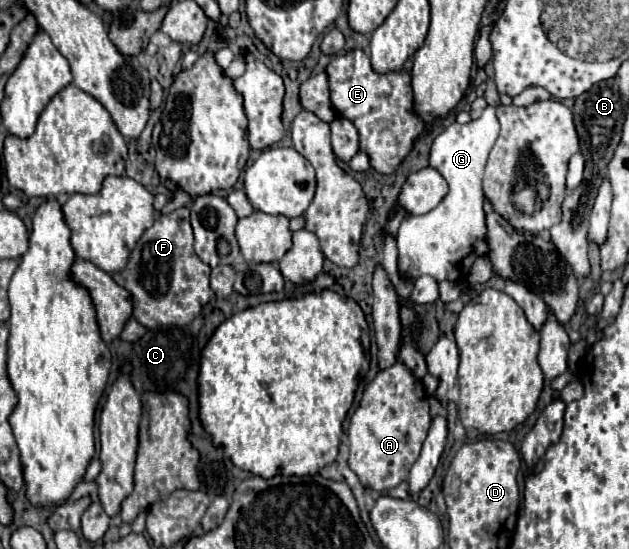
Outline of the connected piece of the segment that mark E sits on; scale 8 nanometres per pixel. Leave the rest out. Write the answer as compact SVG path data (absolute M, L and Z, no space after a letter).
M353 49L333 57L325 67L329 77L329 93L333 109L339 117L349 119L359 133L359 149L369 155L369 163L377 173L393 173L411 153L415 139L425 131L425 121L413 113L413 89L409 71L393 71L379 75L371 69L369 55Z

